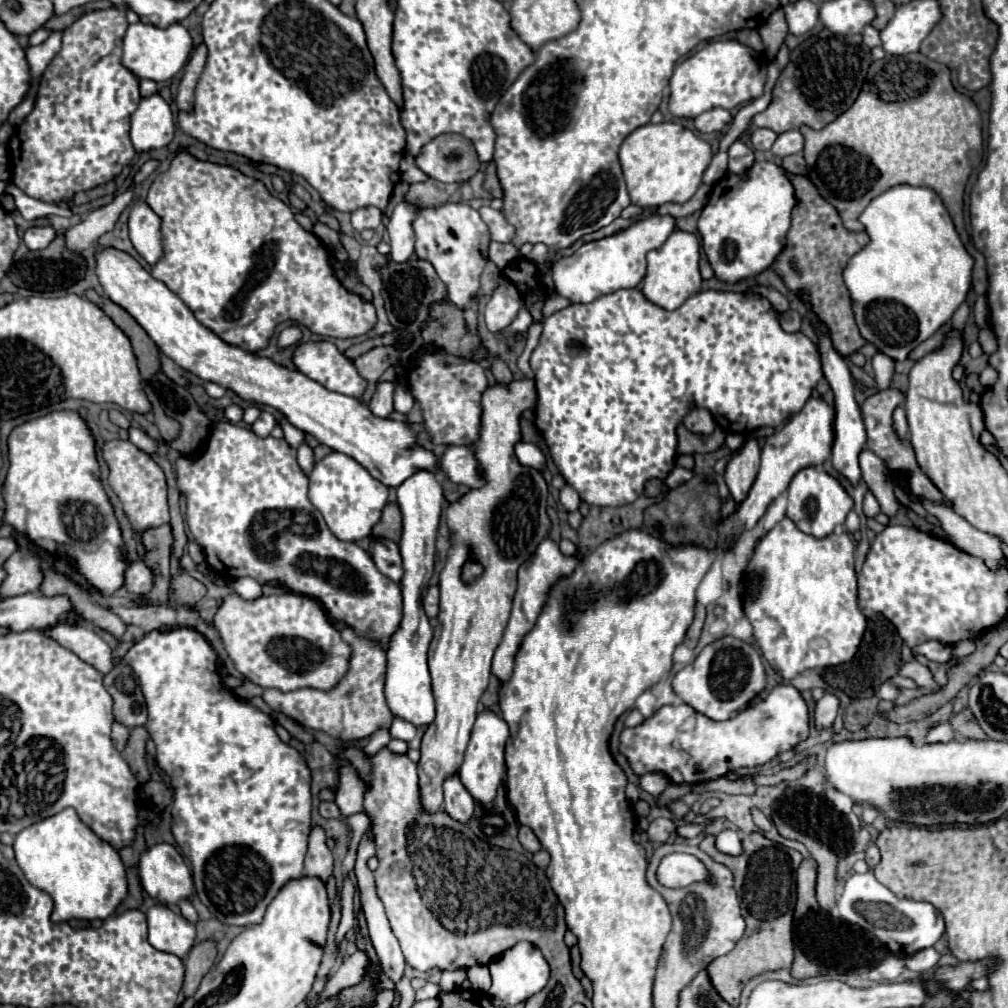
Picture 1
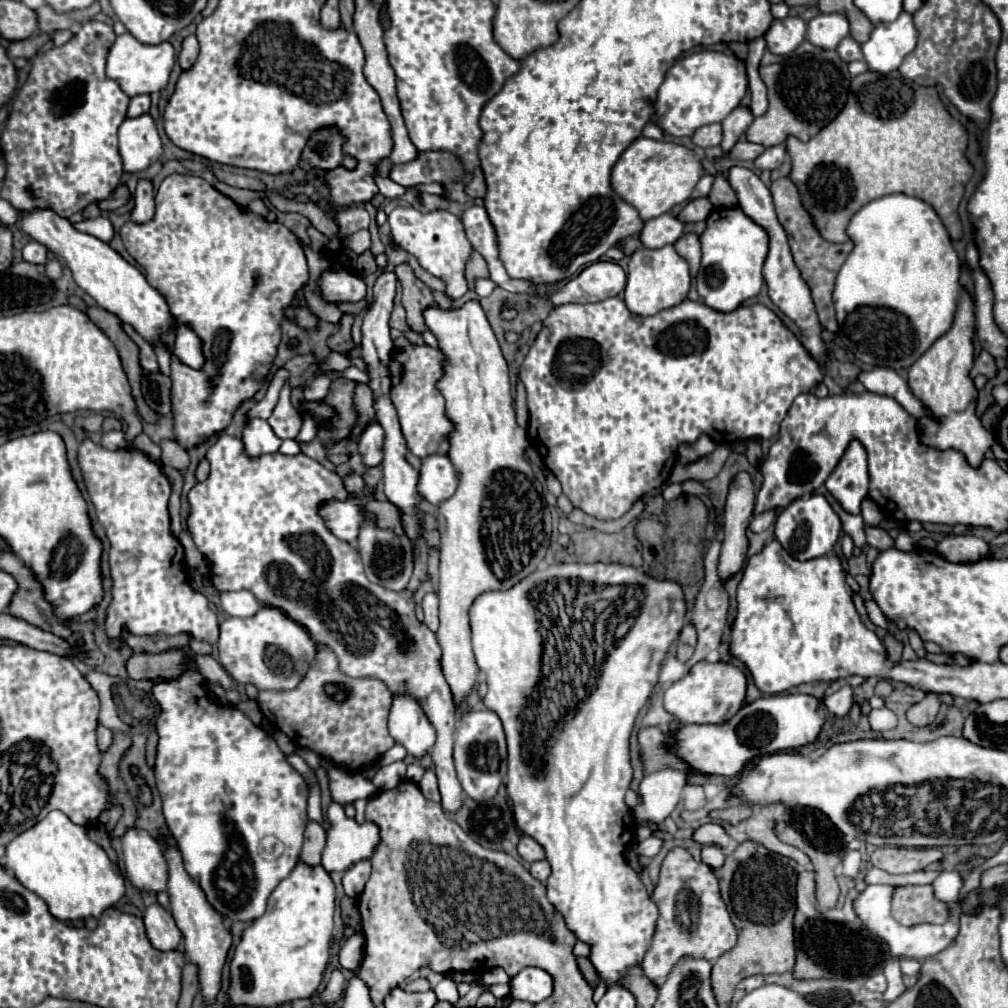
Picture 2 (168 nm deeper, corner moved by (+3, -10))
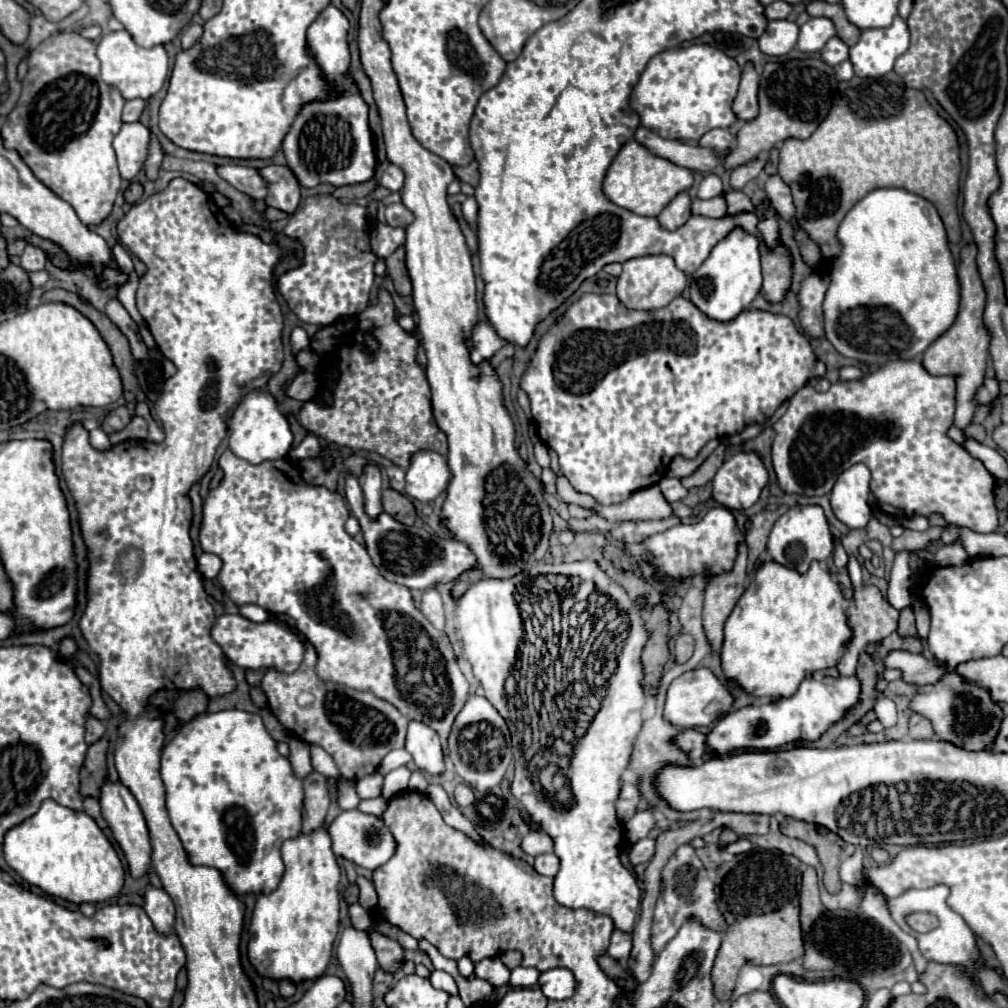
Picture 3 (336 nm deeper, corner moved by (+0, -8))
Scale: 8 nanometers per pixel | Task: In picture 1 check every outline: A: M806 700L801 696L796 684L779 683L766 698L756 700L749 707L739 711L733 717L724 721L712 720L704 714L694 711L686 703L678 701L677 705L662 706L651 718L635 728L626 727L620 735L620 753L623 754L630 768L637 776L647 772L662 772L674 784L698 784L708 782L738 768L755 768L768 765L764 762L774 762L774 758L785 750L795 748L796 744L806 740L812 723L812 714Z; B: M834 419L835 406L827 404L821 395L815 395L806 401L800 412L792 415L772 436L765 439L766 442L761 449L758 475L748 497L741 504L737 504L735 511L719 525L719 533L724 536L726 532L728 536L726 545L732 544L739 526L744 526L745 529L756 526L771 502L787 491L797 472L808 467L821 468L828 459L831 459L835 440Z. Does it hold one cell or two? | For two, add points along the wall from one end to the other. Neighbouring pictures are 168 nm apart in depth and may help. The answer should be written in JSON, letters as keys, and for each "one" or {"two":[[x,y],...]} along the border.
{"A":"one","B":"one"}

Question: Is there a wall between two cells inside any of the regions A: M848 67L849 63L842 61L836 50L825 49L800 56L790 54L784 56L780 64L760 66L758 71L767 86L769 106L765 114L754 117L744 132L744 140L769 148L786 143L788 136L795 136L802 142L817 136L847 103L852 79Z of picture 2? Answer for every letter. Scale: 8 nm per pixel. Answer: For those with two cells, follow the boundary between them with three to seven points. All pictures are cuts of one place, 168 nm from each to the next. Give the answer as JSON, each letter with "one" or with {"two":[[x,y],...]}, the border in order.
{"A":"one"}

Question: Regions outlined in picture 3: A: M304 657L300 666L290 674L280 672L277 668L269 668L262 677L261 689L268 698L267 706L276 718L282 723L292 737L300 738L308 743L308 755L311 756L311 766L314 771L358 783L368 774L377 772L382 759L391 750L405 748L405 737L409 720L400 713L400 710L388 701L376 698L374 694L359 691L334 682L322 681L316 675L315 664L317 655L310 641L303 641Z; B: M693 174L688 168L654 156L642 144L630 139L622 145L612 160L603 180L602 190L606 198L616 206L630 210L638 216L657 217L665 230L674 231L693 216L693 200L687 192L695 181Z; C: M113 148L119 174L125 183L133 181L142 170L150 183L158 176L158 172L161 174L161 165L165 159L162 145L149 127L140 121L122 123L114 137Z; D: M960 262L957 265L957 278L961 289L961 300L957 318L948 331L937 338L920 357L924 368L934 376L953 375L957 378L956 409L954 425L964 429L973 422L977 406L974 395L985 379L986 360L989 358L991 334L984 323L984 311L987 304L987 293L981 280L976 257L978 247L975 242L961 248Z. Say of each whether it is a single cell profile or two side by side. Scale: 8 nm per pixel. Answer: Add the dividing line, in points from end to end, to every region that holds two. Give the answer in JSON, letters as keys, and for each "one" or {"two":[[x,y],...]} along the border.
{"A":{"two":[[308,744],[310,742],[316,743],[331,757],[339,777]]},"B":{"two":[[686,191],[680,191],[657,216]]},"C":{"two":[[151,133],[142,166],[143,169]]},"D":"one"}

